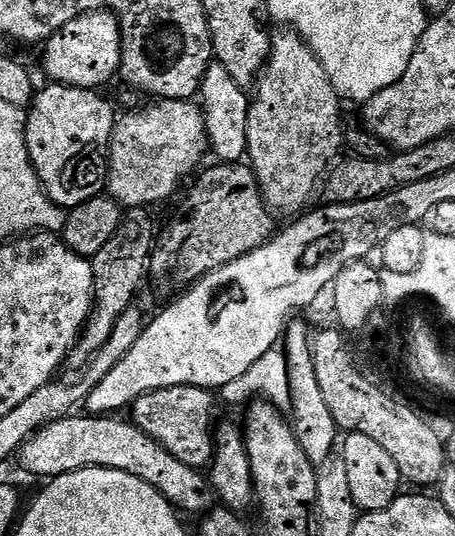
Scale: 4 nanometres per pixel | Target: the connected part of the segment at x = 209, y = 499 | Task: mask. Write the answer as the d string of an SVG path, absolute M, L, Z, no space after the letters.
M69 416L59 418L36 431L25 440L18 451L18 462L28 474L37 474L43 480L66 476L70 472L106 468L138 476L150 484L170 505L185 515L203 515L213 509L212 483L201 471L174 460L158 440L150 440L142 428L120 416Z

